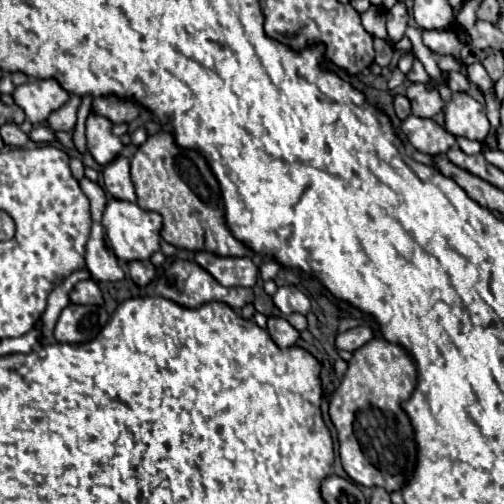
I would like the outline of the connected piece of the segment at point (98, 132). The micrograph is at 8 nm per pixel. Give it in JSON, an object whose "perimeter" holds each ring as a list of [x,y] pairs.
{"perimeter":[[[90,112],[86,118],[86,144],[92,152],[92,156],[96,158],[96,162],[100,162],[100,164],[108,164],[118,154],[118,152],[114,152],[114,148],[122,148],[122,142],[112,132],[112,126],[114,124],[110,124],[110,120],[106,120],[106,116],[94,116],[94,112]]]}

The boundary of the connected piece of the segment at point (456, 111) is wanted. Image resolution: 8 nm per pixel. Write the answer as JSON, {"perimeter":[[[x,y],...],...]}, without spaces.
{"perimeter":[[[454,92],[450,104],[446,106],[446,130],[468,140],[484,140],[490,132],[484,106],[464,92]]]}

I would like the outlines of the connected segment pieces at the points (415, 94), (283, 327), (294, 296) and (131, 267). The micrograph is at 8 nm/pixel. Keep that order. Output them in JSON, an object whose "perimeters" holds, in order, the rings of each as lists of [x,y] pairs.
{"perimeters":[[[[420,82],[410,84],[406,96],[412,104],[412,114],[414,116],[432,118],[442,110],[442,98],[440,98],[434,82],[430,82],[430,84],[420,84]]],[[[268,316],[268,332],[280,348],[290,348],[300,338],[300,332],[282,316]]],[[[280,286],[278,292],[274,294],[274,304],[284,316],[294,312],[300,312],[300,314],[310,312],[310,298],[296,286]]],[[[136,260],[136,262],[130,262],[128,264],[128,272],[130,272],[130,278],[138,284],[138,286],[148,286],[154,276],[156,276],[156,268],[152,262],[142,262],[142,260]]]]}

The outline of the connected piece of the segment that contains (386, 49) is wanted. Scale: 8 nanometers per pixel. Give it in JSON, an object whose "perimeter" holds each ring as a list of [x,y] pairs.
{"perimeter":[[[380,38],[374,40],[374,52],[376,52],[374,62],[376,62],[378,66],[388,66],[390,60],[392,60],[392,54],[394,54],[394,50],[392,50],[384,40],[380,40]]]}

